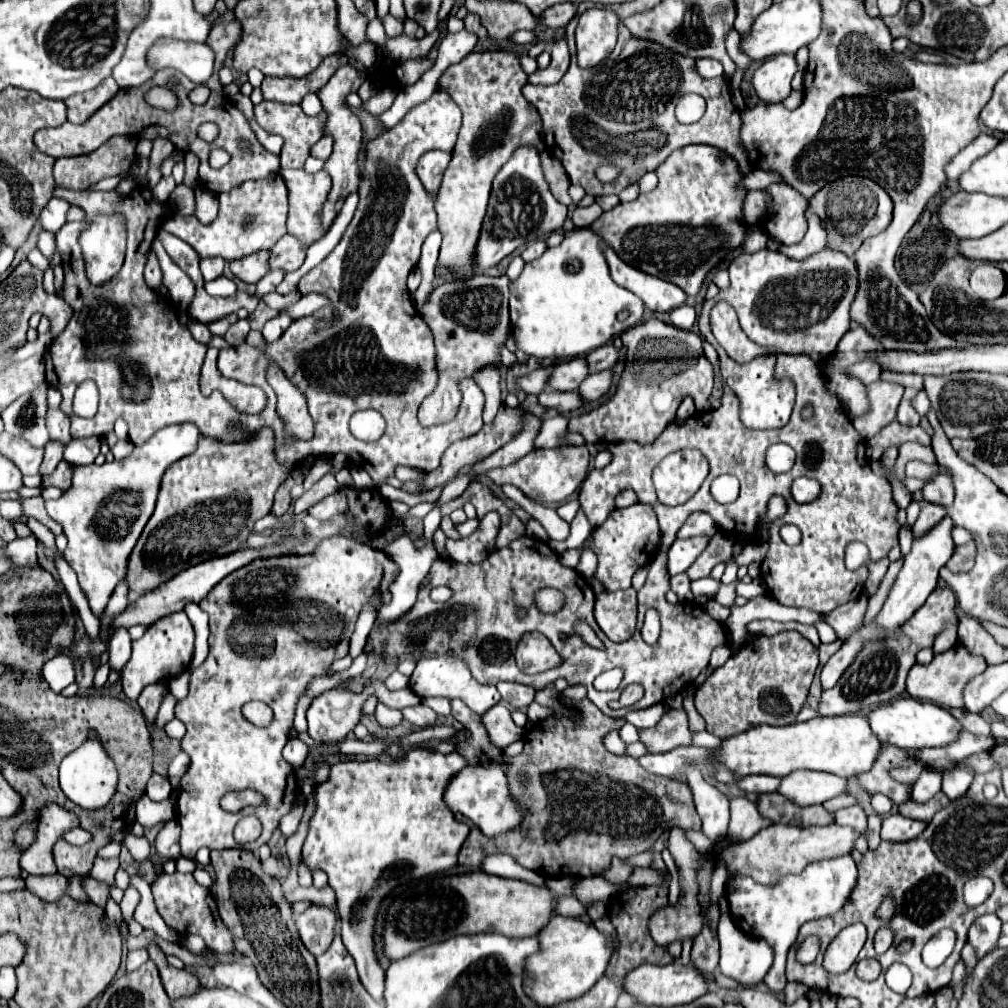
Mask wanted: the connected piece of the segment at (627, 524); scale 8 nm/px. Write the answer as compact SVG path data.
M635 503L625 509L615 509L603 525L594 528L593 537L589 537L590 545L597 551L599 567L597 579L601 579L607 591L627 589L631 585L633 573L649 563L657 555L657 539L659 539L659 525L655 509L647 503Z

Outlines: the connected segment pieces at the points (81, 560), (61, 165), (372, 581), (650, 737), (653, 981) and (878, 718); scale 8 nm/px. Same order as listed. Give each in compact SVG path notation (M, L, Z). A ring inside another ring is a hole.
M193 423L169 425L159 429L147 443L133 449L125 459L113 459L103 465L73 467L73 485L59 497L47 499L47 513L63 527L69 541L63 551L65 561L77 573L79 585L89 599L95 617L101 617L113 589L125 577L125 563L153 515L161 487L161 477L171 463L197 449L199 431Z
M113 137L89 155L57 159L55 161L55 183L61 187L71 187L71 189L87 189L105 177L121 175L129 171L129 165L135 161L135 145L137 145L135 137Z
M341 535L329 537L321 541L321 547L313 555L293 555L293 557L269 557L269 559L257 559L231 575L227 575L213 591L199 603L203 611L209 613L209 655L199 667L191 667L189 673L189 695L177 703L175 717L185 723L187 733L181 741L183 751L191 757L189 769L181 779L179 792L179 825L181 825L181 855L193 859L199 847L209 849L231 849L237 847L233 839L233 829L241 817L255 815L261 825L261 837L253 843L241 845L245 851L257 851L263 843L269 841L271 833L279 825L279 819L289 813L291 805L295 803L295 769L283 759L281 751L287 743L287 731L293 725L293 715L297 701L307 691L313 677L327 677L329 667L333 661L345 657L349 653L349 639L353 635L357 617L363 609L363 605L369 605L375 601L375 597L381 593L381 583L385 577L385 561L389 563L389 557L379 551L371 549L369 545L355 543L351 539L345 539ZM297 603L317 603L319 607L325 607L329 615L337 617L341 621L341 639L339 643L309 643L301 631L297 631L297 619L293 619L293 611L297 611ZM247 701L263 701L273 709L273 721L267 727L255 727L249 723L241 707ZM239 789L253 789L265 797L265 803L259 807L245 807L239 813L227 813L219 807L219 799L229 791Z
M669 709L663 719L653 729L641 729L639 731L641 741L647 745L647 749L653 751L669 751L671 745L691 745L693 735L689 731L689 721L685 711Z
M675 961L675 963L669 963L665 967L661 967L661 965L647 965L645 963L645 967L637 967L637 969L633 969L625 977L625 991L631 993L643 1005L673 1007L673 1005L687 1005L687 1003L699 999L701 995L711 991L713 983L715 983L713 975L701 973L691 963L689 965L681 965L681 963Z
M911 697L897 699L895 703L881 705L867 715L873 733L883 741L883 745L895 745L903 749L923 749L923 747L943 747L959 739L961 735L961 721L953 717L945 707L935 703L921 703Z

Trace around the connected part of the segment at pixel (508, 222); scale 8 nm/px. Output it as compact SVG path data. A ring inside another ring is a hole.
M521 147L497 173L491 189L487 215L481 229L481 243L477 243L477 267L481 271L497 265L503 257L511 255L517 247L537 239L545 239L545 231L557 231L561 219L567 217L567 207L561 205L545 181L541 159L535 147ZM537 213L537 217L535 217ZM533 215L533 217L531 217Z

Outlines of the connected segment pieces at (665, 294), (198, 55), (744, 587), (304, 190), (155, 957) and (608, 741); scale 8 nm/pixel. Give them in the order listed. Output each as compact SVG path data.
M603 245L603 251L609 263L613 281L629 289L631 293L635 293L643 301L643 305L649 307L651 311L673 311L675 307L681 307L685 303L687 295L679 287L673 287L671 283L653 279L651 275L645 275L629 267L615 255L615 251L609 245Z
M157 43L157 47L149 51L149 61L155 69L173 67L193 83L207 83L213 73L215 53L205 43Z
M759 579L753 580L752 583L744 583L742 581L737 584L737 595L745 597L745 599L753 599L757 595L765 595L767 589Z
M303 169L279 171L289 189L289 219L287 231L301 237L304 245L310 246L310 239L319 237L321 203L331 189L329 174L320 170L317 173L305 173Z
M149 945L147 951L149 951L151 961L157 965L161 981L163 981L163 987L165 987L165 991L167 991L167 995L171 999L177 999L181 995L193 995L193 991L197 991L197 987L201 987L199 979L195 975L171 967L165 961L165 953L159 951L155 945Z
M611 731L607 737L605 737L605 747L615 753L615 755L627 755L627 747L625 743L619 739L619 733L617 731Z

